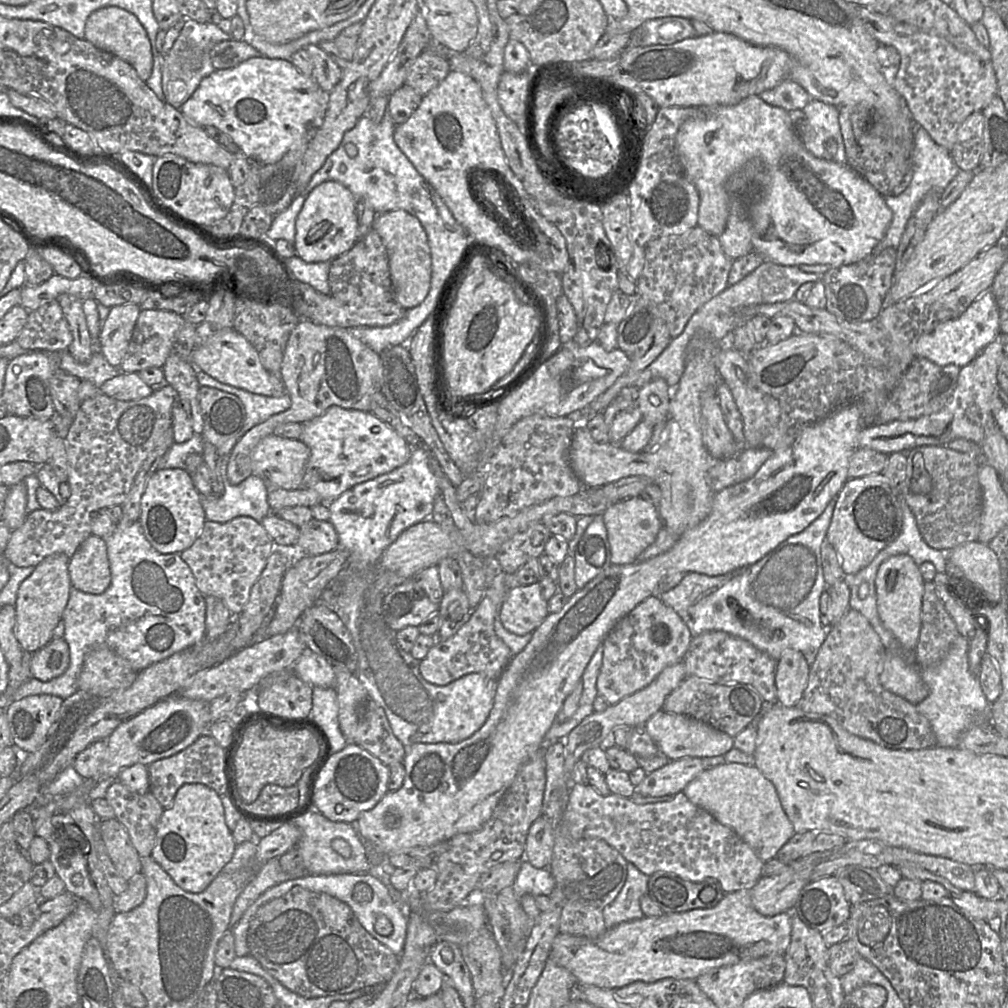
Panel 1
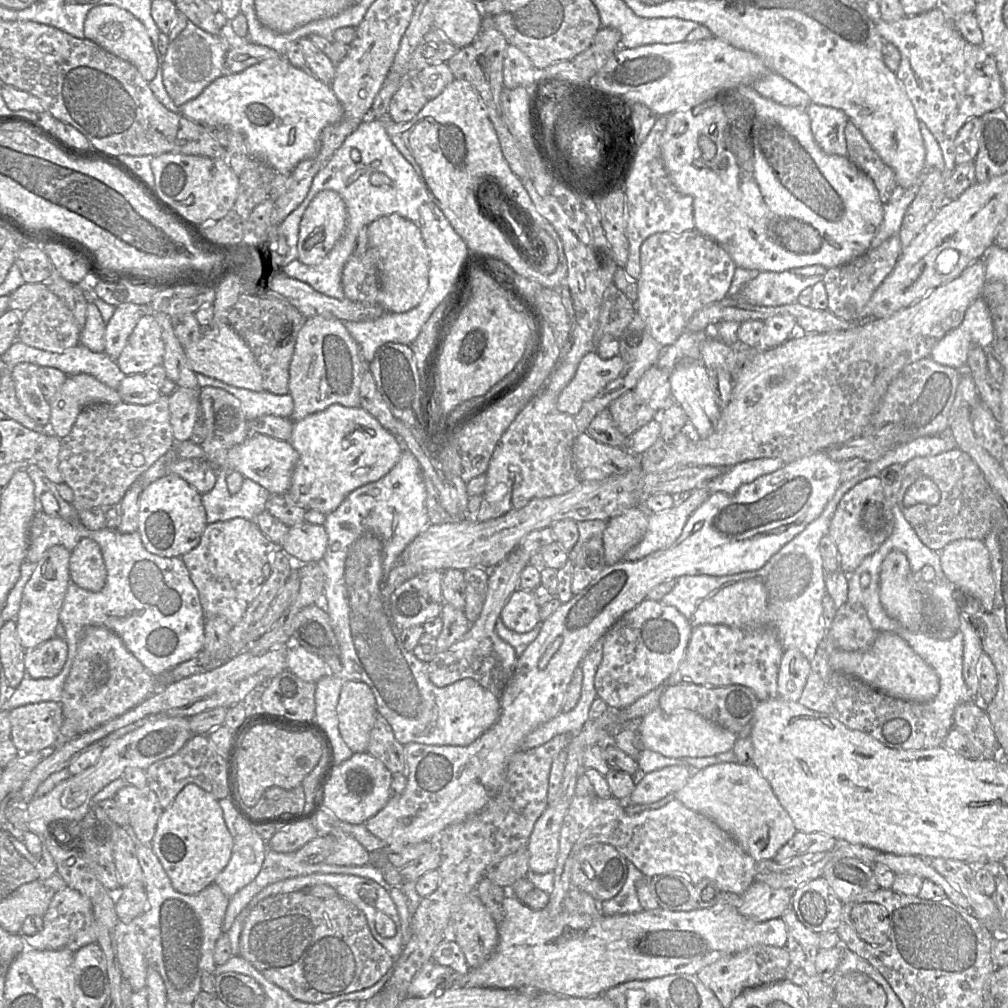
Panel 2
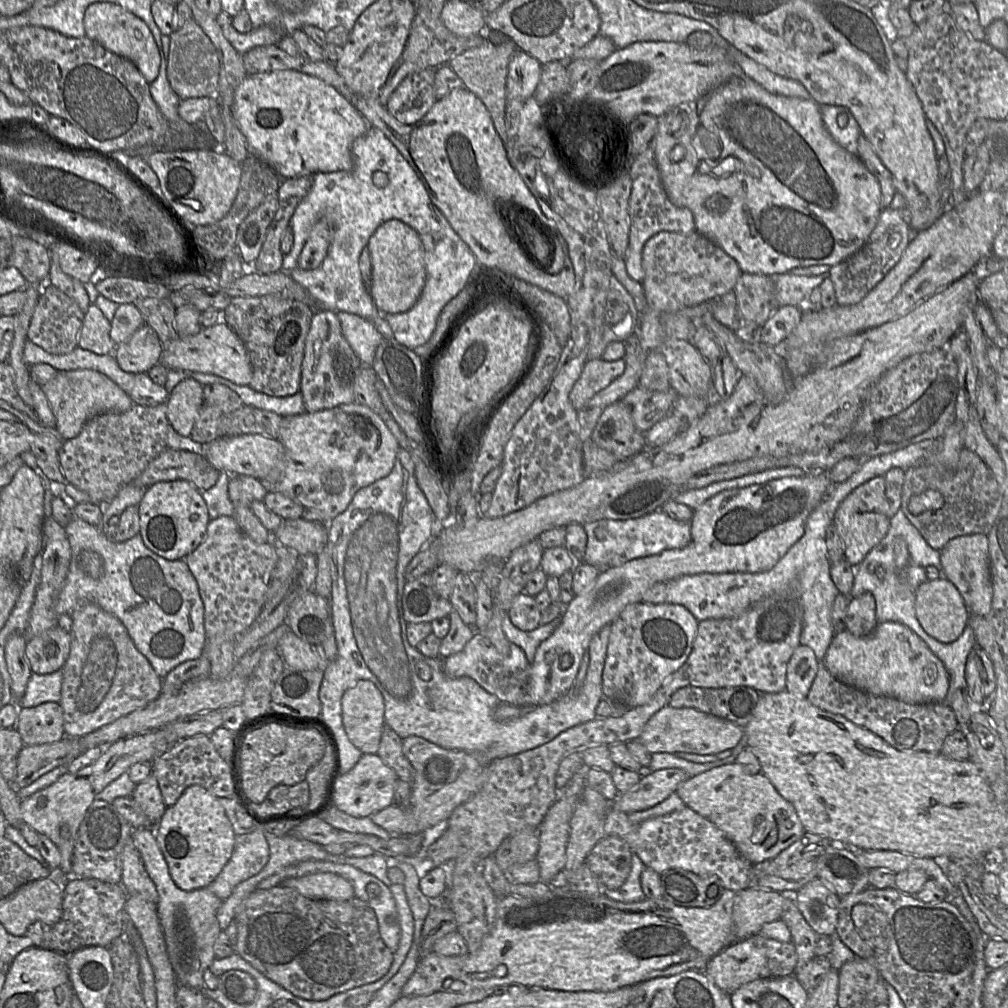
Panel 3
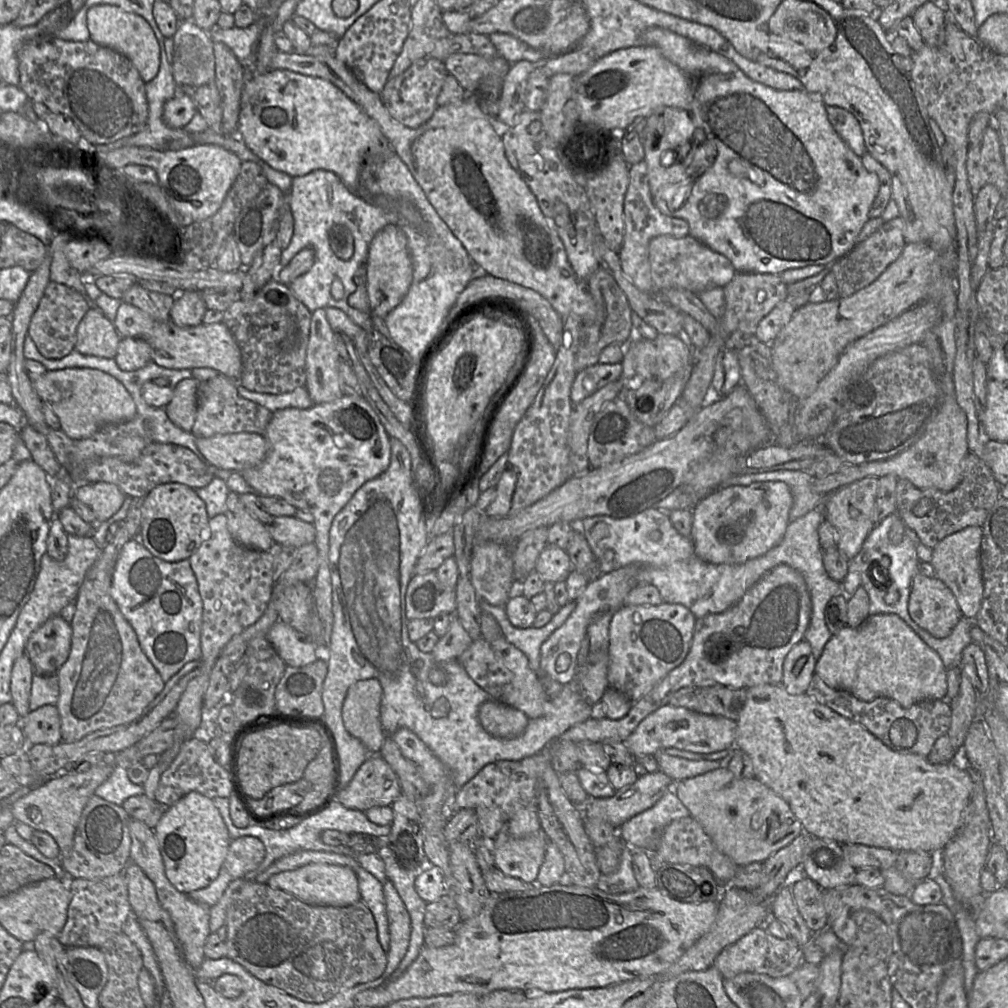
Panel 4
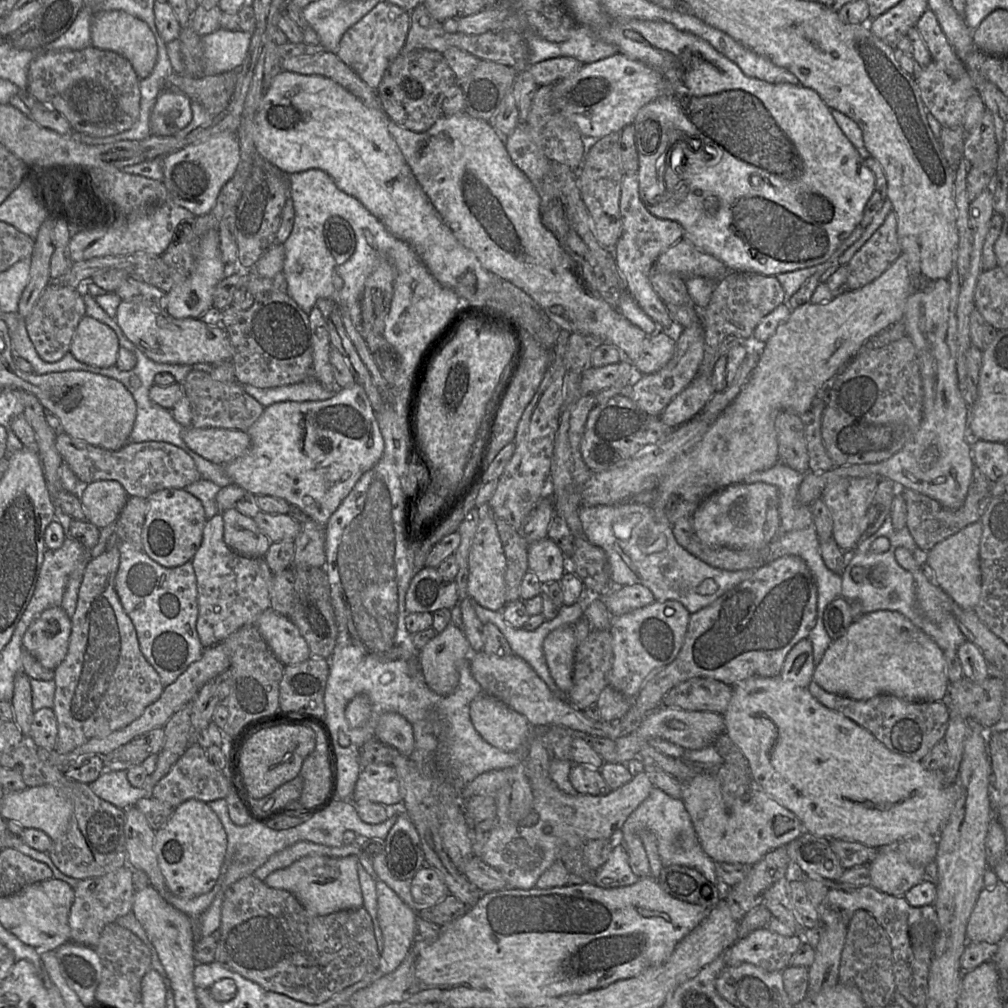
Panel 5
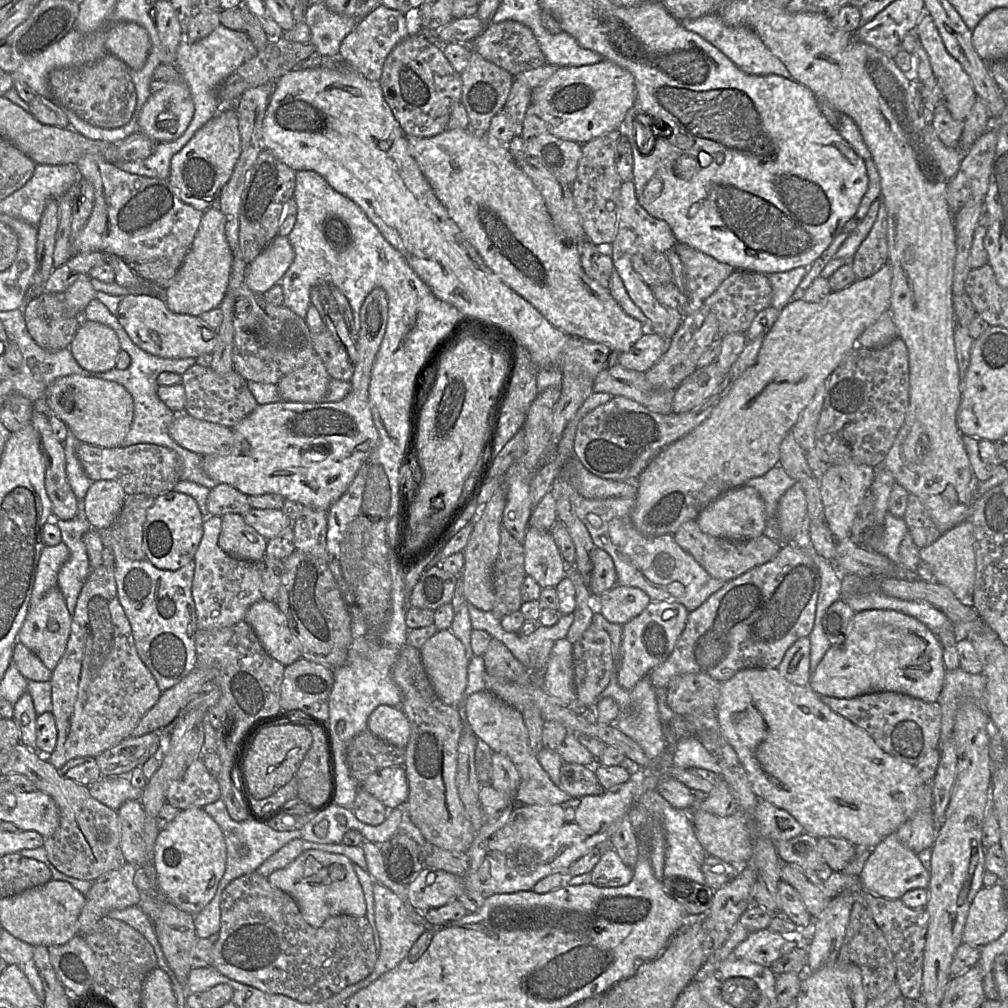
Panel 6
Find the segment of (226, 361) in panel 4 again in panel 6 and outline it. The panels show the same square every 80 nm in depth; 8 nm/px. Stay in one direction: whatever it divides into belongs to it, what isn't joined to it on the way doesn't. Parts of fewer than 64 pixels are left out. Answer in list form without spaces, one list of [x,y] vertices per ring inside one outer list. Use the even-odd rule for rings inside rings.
[[[128,294],[123,296],[116,317],[134,344],[147,353],[161,358],[197,358],[203,354],[212,354],[217,344],[217,329],[204,323],[199,316],[172,312],[160,295]]]

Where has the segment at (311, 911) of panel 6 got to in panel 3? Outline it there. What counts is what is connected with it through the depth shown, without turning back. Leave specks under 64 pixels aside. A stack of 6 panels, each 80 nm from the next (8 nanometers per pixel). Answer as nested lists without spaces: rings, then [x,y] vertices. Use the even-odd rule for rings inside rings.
[[[331,872],[288,878],[281,885],[312,900],[345,901],[354,898],[352,884],[342,876]]]

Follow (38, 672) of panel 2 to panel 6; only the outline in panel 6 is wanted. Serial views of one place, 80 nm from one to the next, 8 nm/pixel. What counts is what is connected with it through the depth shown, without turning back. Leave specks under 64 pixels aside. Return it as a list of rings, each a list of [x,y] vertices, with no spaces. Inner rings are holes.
[[[57,587],[48,591],[44,597],[31,608],[18,633],[18,641],[37,655],[43,664],[53,671],[59,663],[71,633],[71,614],[61,590]]]

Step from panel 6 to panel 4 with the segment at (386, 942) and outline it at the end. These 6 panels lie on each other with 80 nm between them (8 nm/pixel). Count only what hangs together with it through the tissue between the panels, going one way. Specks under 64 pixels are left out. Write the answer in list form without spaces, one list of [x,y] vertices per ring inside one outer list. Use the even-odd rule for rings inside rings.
[[[386,881],[383,884],[386,903],[390,945],[387,951],[387,965],[383,974],[375,980],[360,984],[360,992],[376,988],[391,978],[392,973],[404,958],[411,936],[411,918],[395,886]]]

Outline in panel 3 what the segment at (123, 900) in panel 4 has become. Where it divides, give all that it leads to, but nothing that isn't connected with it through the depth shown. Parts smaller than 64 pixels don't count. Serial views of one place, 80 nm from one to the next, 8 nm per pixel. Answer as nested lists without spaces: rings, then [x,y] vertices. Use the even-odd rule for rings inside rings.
[[[69,877],[63,888],[62,916],[42,940],[41,949],[70,955],[85,947],[108,947],[126,925],[124,905],[127,894],[121,884]]]

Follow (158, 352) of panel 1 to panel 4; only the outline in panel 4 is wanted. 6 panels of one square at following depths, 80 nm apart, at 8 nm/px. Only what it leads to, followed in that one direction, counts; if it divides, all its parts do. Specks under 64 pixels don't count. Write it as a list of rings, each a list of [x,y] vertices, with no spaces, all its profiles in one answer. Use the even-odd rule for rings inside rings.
[[[125,337],[118,344],[115,361],[123,371],[135,371],[152,360],[150,345],[141,338]]]

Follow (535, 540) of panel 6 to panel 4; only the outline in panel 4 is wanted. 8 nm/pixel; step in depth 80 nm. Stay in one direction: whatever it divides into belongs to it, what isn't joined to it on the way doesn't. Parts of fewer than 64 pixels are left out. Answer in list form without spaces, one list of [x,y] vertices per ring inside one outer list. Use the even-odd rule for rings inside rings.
[[[552,545],[542,550],[535,566],[535,572],[545,583],[565,581],[571,569],[571,560],[566,550]]]

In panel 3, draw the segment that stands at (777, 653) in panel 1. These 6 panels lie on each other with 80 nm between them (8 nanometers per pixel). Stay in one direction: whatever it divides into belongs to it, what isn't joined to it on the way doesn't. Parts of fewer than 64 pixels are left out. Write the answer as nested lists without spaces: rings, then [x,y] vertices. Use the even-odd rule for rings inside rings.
[[[923,440],[894,452],[861,460],[859,469],[846,481],[833,484],[825,498],[806,520],[803,535],[767,571],[701,573],[685,575],[666,582],[666,603],[684,606],[697,621],[734,618],[751,605],[770,595],[783,596],[798,603],[802,611],[802,628],[799,645],[808,646],[818,661],[822,661],[834,636],[830,622],[833,599],[840,594],[829,575],[829,560],[826,554],[825,533],[832,524],[835,512],[844,498],[856,487],[889,469],[907,469],[925,460],[932,451],[933,440]]]

